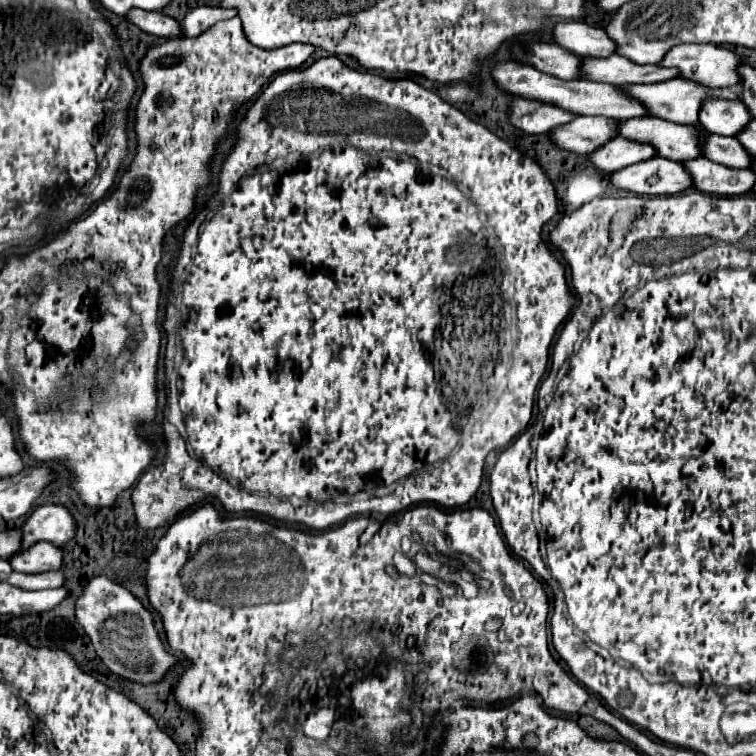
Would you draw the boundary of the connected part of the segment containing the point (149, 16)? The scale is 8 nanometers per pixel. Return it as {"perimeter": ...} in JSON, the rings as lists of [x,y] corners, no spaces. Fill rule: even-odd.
{"perimeter":[[[130,10],[128,22],[136,24],[140,30],[154,34],[158,38],[182,38],[182,26],[178,20],[162,14],[162,12],[144,12],[144,10]]]}

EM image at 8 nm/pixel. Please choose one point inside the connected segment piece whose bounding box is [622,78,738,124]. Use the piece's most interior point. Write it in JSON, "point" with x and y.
{"point":[678,101]}

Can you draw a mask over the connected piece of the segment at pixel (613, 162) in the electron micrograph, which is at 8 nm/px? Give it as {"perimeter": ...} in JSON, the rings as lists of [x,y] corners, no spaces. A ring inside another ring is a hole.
{"perimeter":[[[616,138],[612,142],[608,142],[606,146],[602,146],[600,150],[592,152],[588,158],[594,162],[594,166],[598,170],[606,170],[606,172],[616,172],[622,170],[630,164],[636,162],[644,162],[650,158],[656,158],[656,150],[654,146],[646,144],[646,142],[636,142],[636,140],[624,140],[624,138]]]}

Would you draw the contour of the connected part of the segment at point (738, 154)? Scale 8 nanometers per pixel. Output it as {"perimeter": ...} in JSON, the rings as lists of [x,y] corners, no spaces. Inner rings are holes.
{"perimeter":[[[706,134],[704,136],[704,154],[712,162],[730,166],[730,168],[752,168],[754,156],[740,146],[738,138],[726,138],[726,136],[716,136],[716,134]]]}

